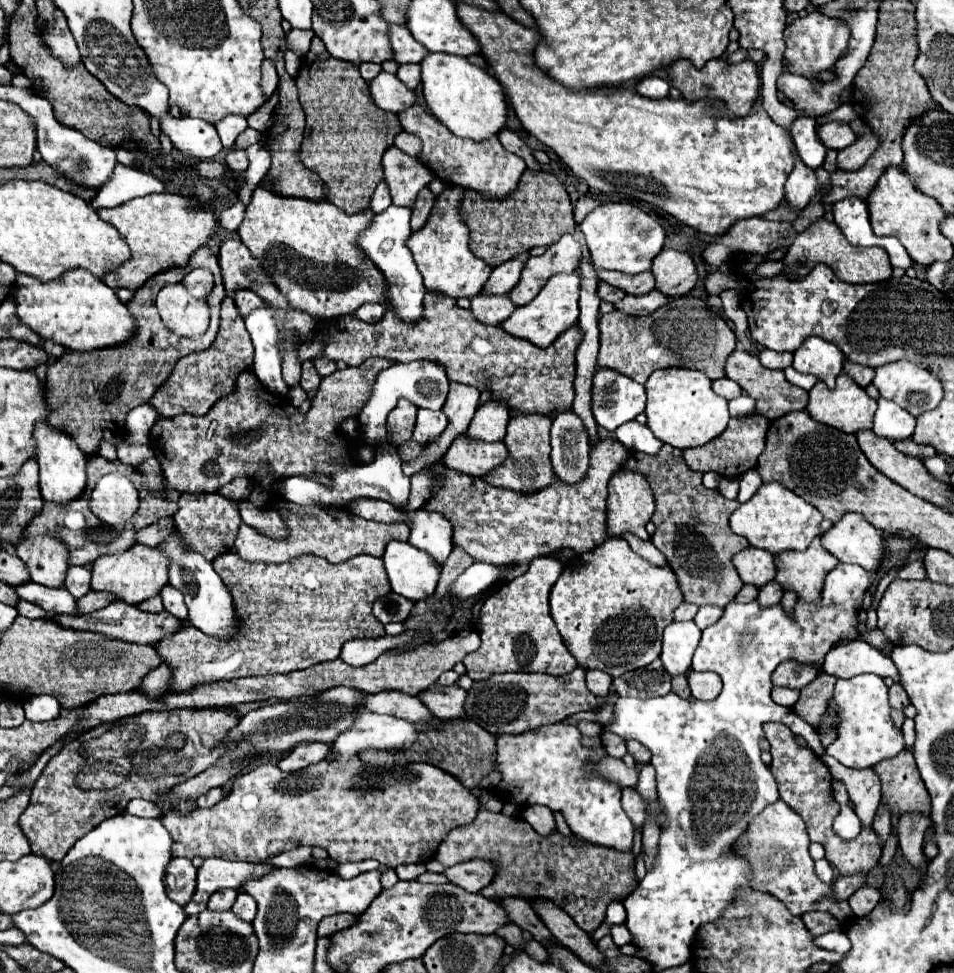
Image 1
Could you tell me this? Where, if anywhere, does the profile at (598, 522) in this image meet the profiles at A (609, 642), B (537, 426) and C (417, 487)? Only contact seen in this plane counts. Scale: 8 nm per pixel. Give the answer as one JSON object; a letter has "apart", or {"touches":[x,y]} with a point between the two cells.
{"A":{"touches":[593,548]},"B":{"touches":[514,489]},"C":{"touches":[432,486]}}

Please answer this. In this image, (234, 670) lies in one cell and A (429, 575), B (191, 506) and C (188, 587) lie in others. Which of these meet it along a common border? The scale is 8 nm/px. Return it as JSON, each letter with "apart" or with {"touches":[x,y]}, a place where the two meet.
{"A":{"touches":[386,573]},"B":{"touches":[219,554]},"C":{"touches":[233,607]}}

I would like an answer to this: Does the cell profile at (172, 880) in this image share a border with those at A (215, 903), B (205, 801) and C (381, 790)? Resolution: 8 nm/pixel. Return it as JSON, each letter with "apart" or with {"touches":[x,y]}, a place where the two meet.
{"A":"apart","B":"apart","C":{"touches":[183,857]}}

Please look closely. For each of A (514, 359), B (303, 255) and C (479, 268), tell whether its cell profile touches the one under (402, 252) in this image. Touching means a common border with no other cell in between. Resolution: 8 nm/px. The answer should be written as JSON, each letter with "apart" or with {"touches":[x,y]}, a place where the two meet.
{"A":{"touches":[404,319]},"B":{"touches":[373,262]},"C":{"touches":[416,263]}}

